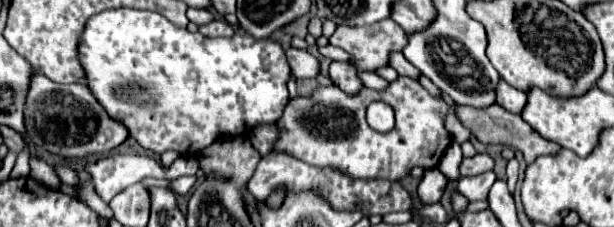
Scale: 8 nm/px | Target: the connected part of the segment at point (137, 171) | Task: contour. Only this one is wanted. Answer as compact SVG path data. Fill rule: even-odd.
M110 154L86 164L84 168L92 178L100 198L112 200L126 186L132 186L144 178L166 178L166 172L150 156L140 154Z

